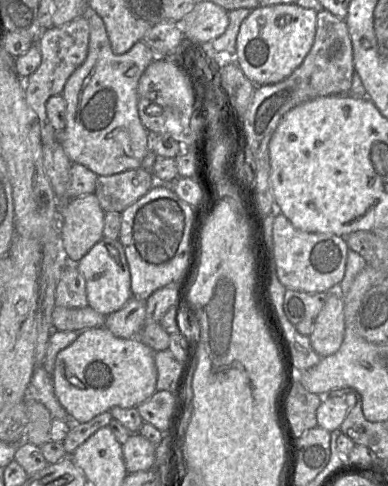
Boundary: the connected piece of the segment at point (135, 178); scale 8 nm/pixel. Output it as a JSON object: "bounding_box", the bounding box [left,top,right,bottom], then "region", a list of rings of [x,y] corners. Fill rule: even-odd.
{"bounding_box":[95,167,157,213],"region":[[[142,167],[121,173],[97,176],[95,192],[104,212],[121,213],[145,195],[157,183],[151,172]]]}

